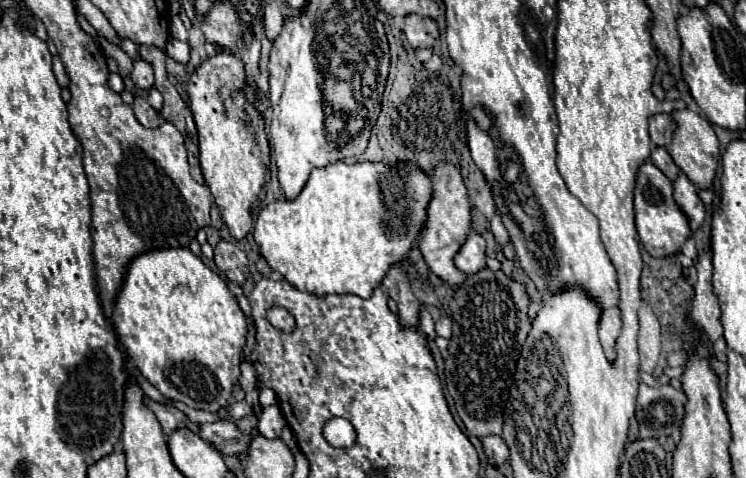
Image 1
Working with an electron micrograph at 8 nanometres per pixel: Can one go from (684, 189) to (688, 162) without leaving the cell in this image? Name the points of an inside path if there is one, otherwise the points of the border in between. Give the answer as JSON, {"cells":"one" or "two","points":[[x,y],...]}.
{"cells":"two","points":[[680,172],[685,173],[685,175],[687,175],[687,177],[698,187],[698,190]]}

